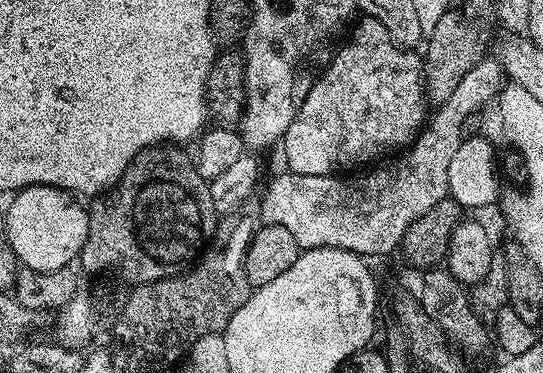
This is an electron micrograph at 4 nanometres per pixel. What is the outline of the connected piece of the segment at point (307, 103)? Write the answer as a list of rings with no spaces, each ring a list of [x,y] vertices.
[[[361,16],[359,20],[355,22],[357,25],[352,38],[333,52],[332,60],[312,82],[302,107],[298,107],[294,115],[294,123],[290,123],[284,133],[282,146],[289,173],[331,177],[341,171],[355,170],[352,168],[363,161],[372,161],[391,149],[400,151],[411,145],[426,124],[426,90],[421,54],[398,44],[390,31],[378,23],[378,19]]]

